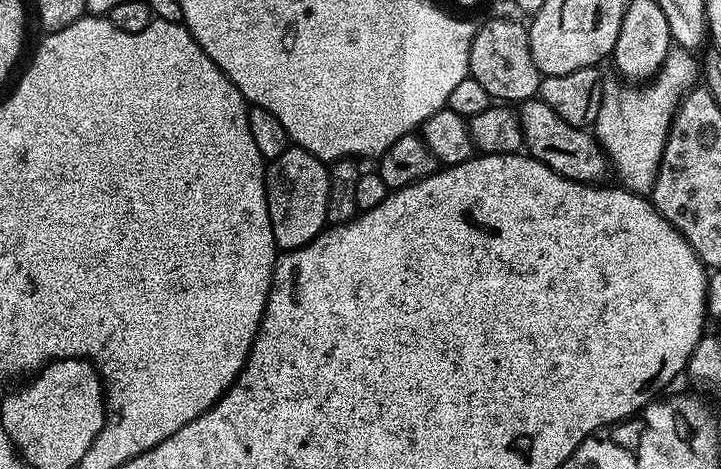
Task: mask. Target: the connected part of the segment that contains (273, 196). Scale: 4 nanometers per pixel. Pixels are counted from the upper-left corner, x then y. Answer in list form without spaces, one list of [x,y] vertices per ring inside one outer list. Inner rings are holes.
[[[289,146],[281,156],[271,160],[265,167],[266,202],[277,249],[301,248],[325,231],[330,198],[328,173],[325,161],[310,154],[307,149],[295,146]]]

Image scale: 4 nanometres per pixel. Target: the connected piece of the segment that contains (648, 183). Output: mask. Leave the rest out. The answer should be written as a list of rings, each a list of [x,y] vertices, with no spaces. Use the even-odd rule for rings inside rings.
[[[673,47],[668,60],[660,67],[647,86],[625,86],[609,83],[600,99],[594,135],[600,141],[614,172],[620,175],[619,183],[629,192],[651,193],[662,162],[672,115],[684,99],[684,93],[698,84],[698,60],[684,48]]]

